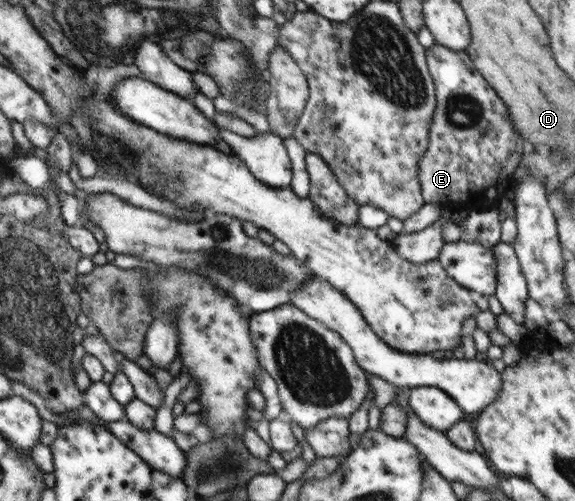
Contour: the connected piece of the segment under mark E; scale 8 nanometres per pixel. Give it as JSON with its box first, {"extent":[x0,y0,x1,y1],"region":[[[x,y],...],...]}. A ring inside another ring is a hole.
{"extent":[419,44,526,204],"region":[[[435,44],[426,50],[426,64],[435,84],[436,109],[429,130],[429,144],[419,159],[419,177],[422,197],[426,204],[441,204],[441,200],[465,200],[473,192],[481,192],[493,180],[513,176],[526,147],[525,140],[514,129],[509,109],[493,88],[475,68],[464,51],[453,51]]]}

